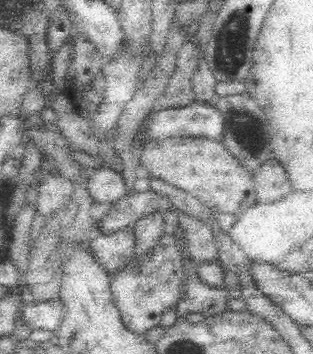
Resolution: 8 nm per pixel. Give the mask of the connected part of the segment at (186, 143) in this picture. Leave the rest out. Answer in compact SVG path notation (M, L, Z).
M166 137L161 141L152 141L144 145L140 150L142 167L153 172L156 176L174 185L178 196L190 194L210 210L215 210L218 215L224 218L226 215L238 216L238 212L244 212L254 204L254 192L240 192L238 186L246 184L246 170L236 160L235 156L223 145L220 140L200 137Z

